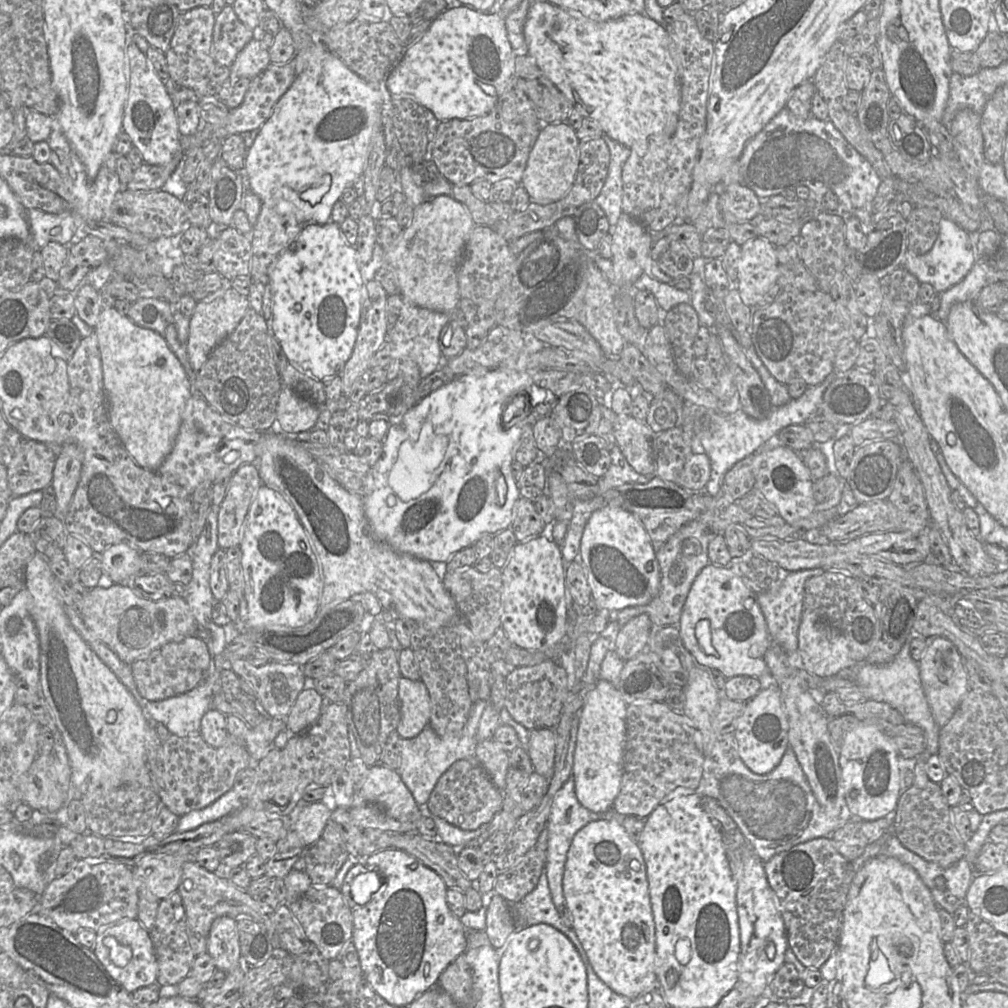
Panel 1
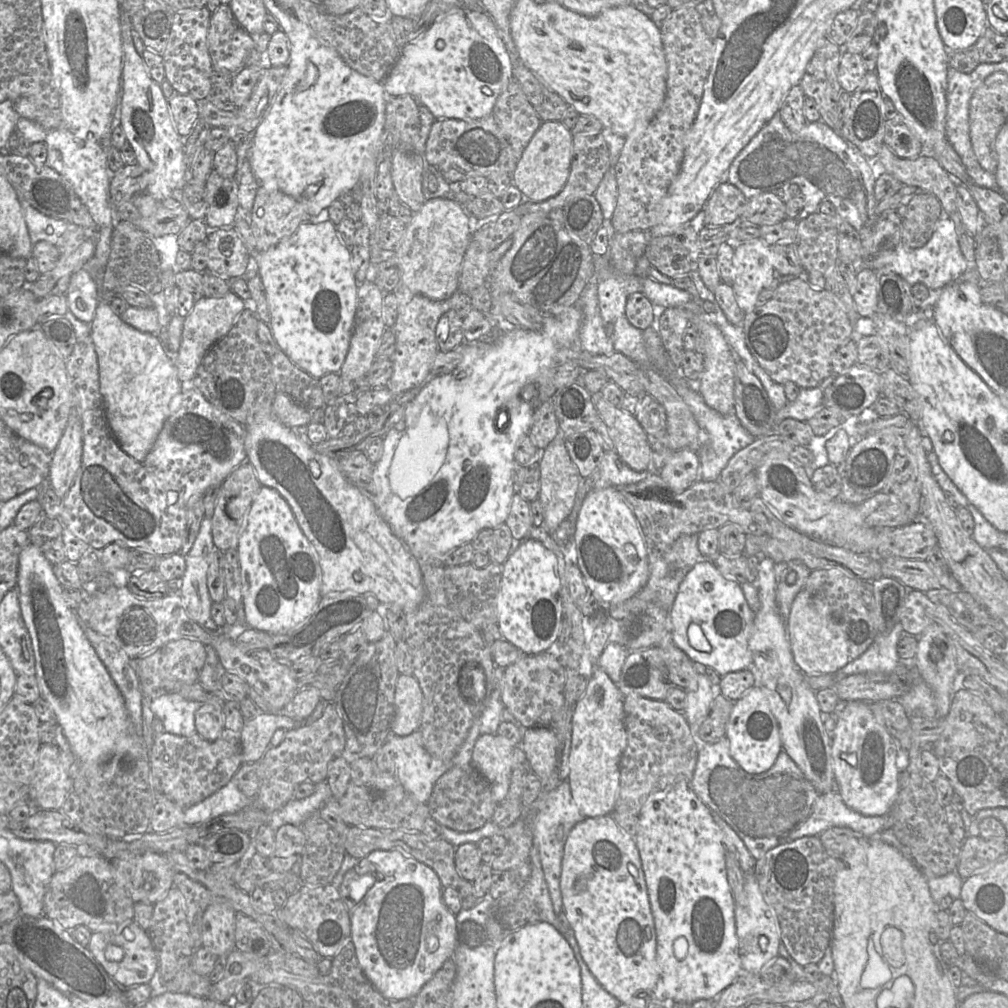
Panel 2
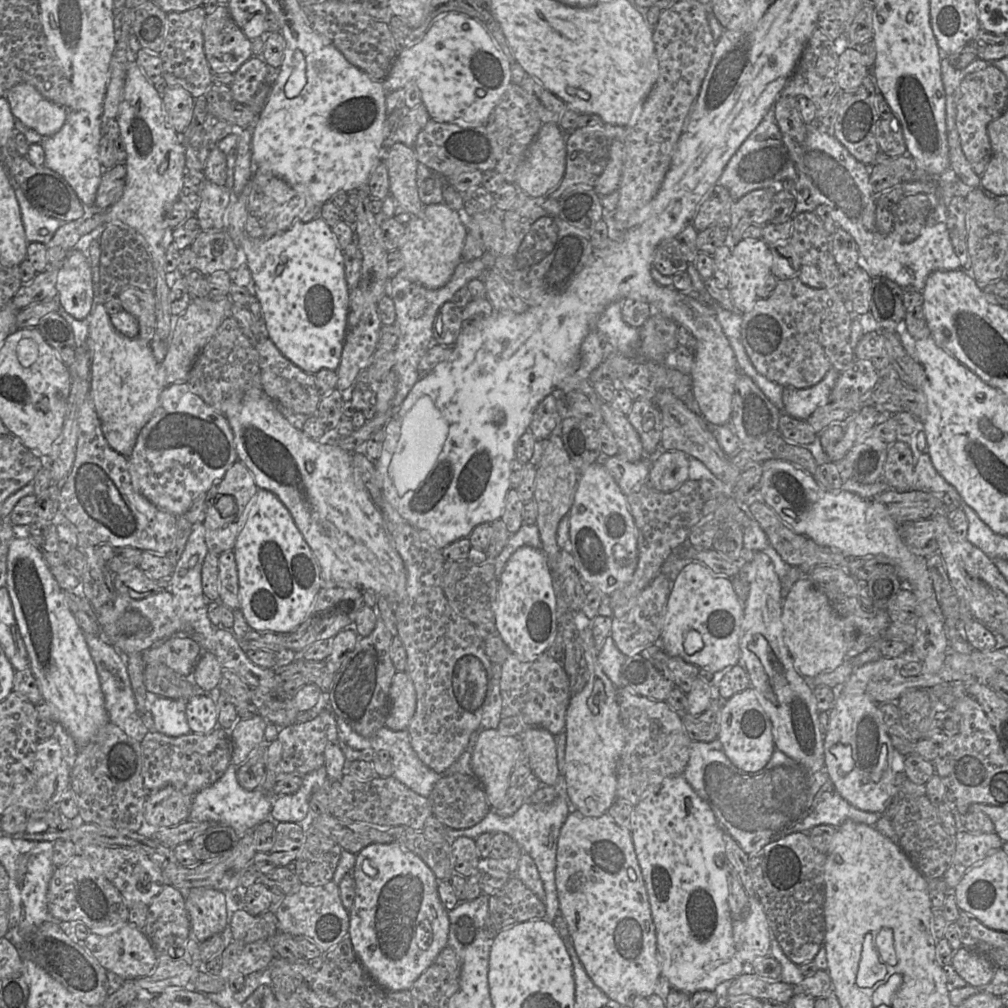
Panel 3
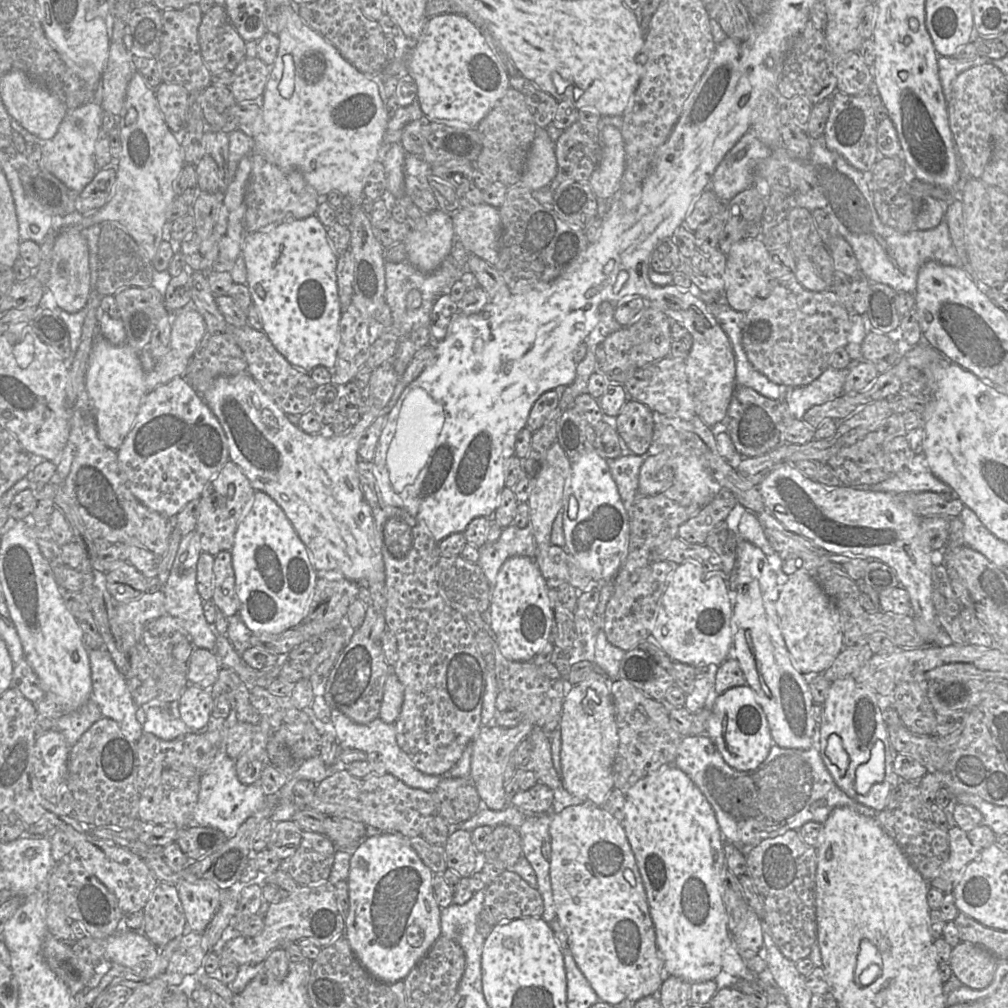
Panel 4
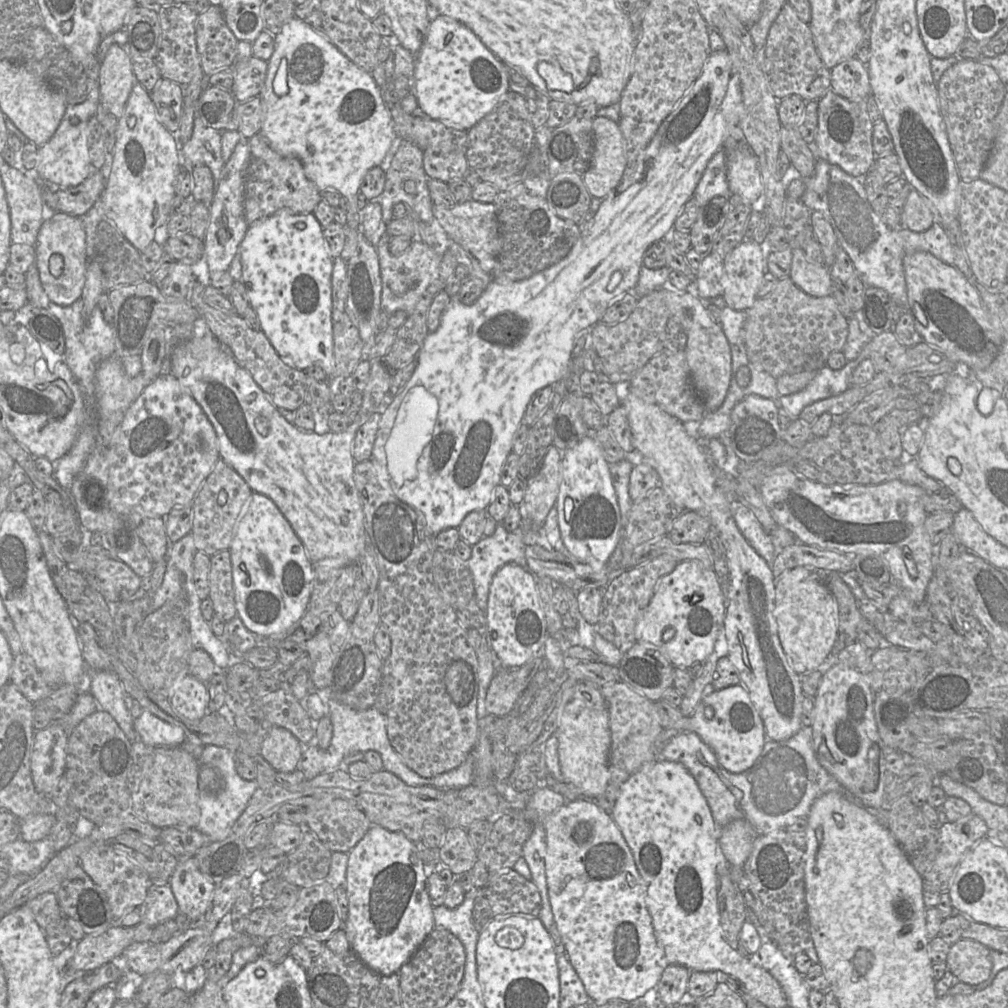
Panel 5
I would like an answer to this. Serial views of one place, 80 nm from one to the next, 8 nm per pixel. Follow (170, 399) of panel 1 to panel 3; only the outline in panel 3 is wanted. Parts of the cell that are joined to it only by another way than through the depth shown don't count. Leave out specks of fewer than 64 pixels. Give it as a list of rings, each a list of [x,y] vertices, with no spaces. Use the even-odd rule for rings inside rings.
[[[103,302],[96,303],[89,315],[87,349],[90,353],[90,396],[101,422],[103,434],[113,450],[129,457],[140,430],[156,408],[161,392],[170,385],[166,385],[164,370],[156,361],[150,344],[138,337],[128,338],[119,333],[112,325]]]

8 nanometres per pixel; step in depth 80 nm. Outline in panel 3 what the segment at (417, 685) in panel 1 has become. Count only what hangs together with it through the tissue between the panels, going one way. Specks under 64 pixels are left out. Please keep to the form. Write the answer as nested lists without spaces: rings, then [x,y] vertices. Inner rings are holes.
[[[396,672],[390,686],[391,710],[386,727],[394,731],[407,730],[416,711],[416,691],[405,672]]]

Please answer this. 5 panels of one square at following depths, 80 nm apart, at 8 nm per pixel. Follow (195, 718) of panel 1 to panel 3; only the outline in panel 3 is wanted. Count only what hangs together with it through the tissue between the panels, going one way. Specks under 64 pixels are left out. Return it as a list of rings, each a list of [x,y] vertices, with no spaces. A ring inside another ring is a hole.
[[[164,697],[150,699],[150,712],[154,720],[152,731],[169,737],[179,737],[191,732],[186,718],[186,701]]]

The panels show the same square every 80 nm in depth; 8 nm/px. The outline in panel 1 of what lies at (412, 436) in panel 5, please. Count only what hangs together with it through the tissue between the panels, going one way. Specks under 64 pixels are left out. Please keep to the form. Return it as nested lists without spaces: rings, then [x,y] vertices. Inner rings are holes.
[[[421,429],[417,441],[404,441],[399,448],[398,457],[389,473],[389,485],[402,501],[418,498],[431,487],[431,477],[441,464],[444,455],[443,447],[426,447],[427,431]]]

